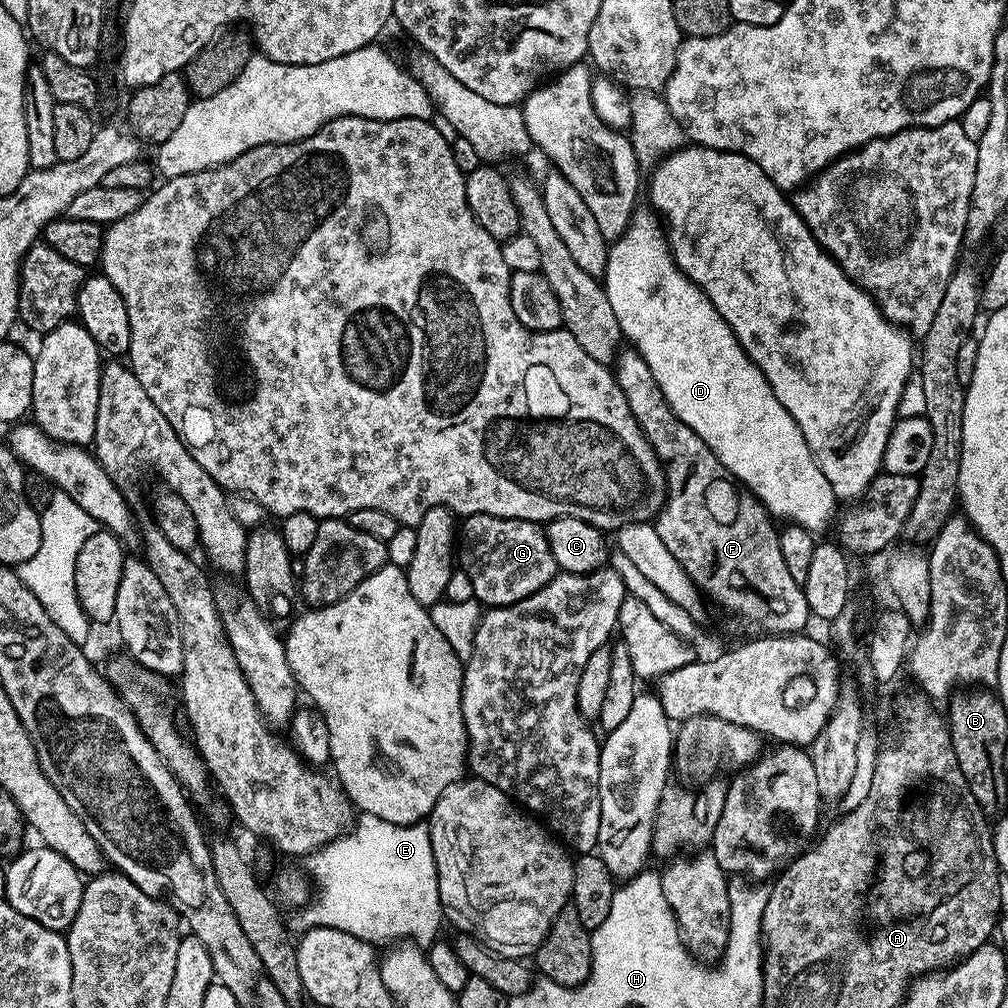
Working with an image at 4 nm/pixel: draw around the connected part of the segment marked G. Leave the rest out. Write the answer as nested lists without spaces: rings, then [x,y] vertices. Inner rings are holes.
[[[490,514],[467,517],[459,525],[458,568],[466,574],[466,578],[470,578],[470,586],[474,586],[475,599],[481,605],[493,608],[505,608],[507,604],[530,598],[530,594],[542,590],[542,586],[546,586],[558,574],[554,554],[550,550],[548,533],[537,521],[498,518]]]

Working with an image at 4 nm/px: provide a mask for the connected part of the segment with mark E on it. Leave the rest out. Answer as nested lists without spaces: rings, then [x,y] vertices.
[[[360,812],[347,834],[322,845],[317,852],[309,852],[306,863],[307,875],[314,885],[314,899],[299,913],[301,929],[333,928],[346,930],[346,934],[354,934],[369,942],[409,940],[417,946],[428,946],[441,935],[442,905],[438,870],[427,823],[395,824],[374,818],[374,814]]]

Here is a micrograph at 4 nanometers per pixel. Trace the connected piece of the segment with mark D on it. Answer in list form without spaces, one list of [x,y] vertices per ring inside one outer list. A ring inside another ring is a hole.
[[[637,207],[626,231],[620,239],[611,243],[602,283],[624,340],[632,343],[629,345],[644,359],[646,366],[650,366],[654,382],[658,382],[665,402],[674,410],[676,417],[686,422],[686,426],[690,426],[690,430],[694,430],[694,434],[710,446],[714,458],[730,470],[733,478],[749,488],[773,517],[781,516],[781,521],[801,524],[813,534],[820,534],[828,523],[829,527],[833,523],[838,501],[810,446],[806,446],[806,438],[798,422],[794,422],[790,410],[774,398],[770,382],[766,382],[762,370],[758,370],[746,350],[742,350],[726,318],[714,310],[714,302],[710,302],[704,291],[676,265],[668,249],[665,225],[651,207]]]

